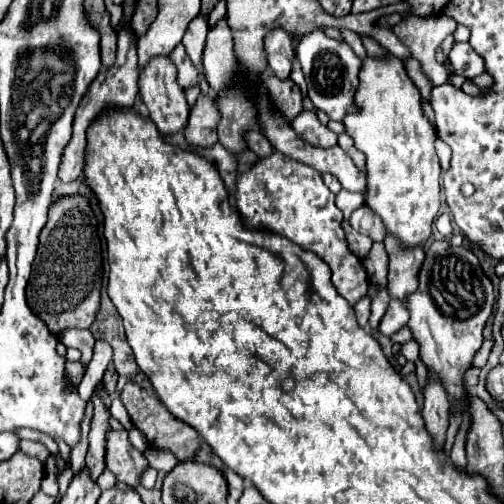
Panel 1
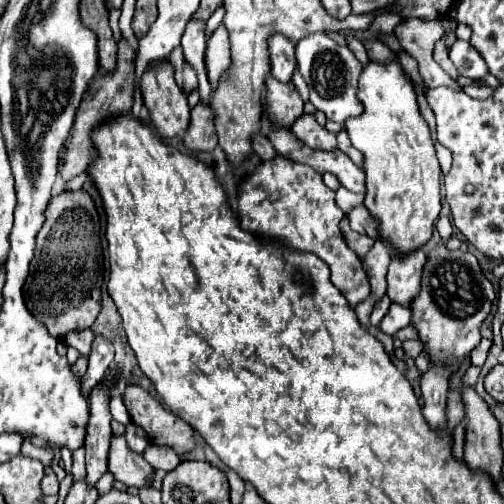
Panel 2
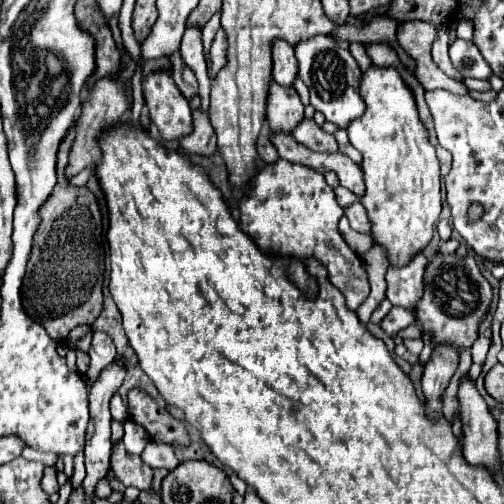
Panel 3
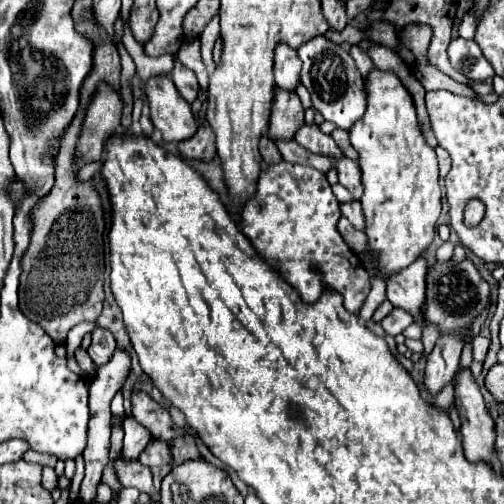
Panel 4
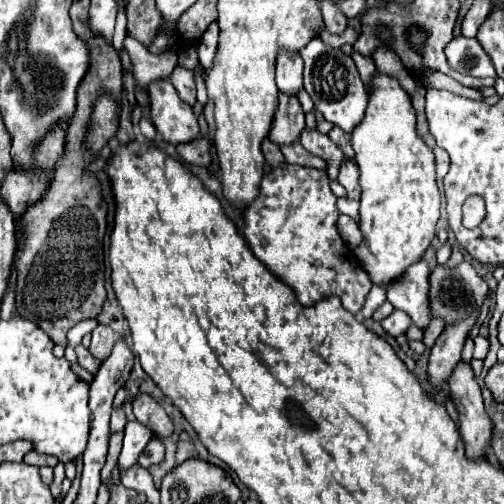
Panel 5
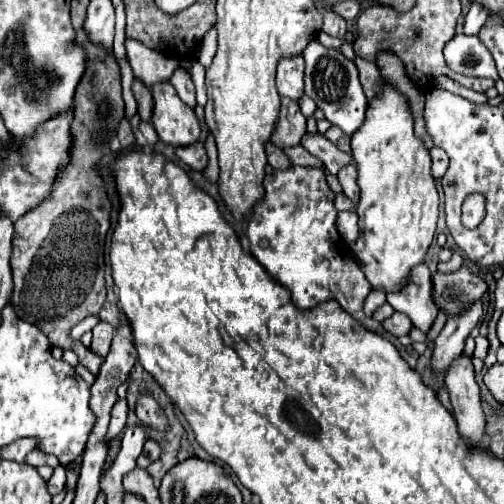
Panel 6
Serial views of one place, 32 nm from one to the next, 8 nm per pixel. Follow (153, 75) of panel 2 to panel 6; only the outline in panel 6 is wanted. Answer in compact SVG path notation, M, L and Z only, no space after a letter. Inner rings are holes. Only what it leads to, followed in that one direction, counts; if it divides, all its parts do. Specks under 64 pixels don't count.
M160 82L160 84L152 84L150 86L152 92L152 100L154 100L154 108L152 108L152 126L156 128L156 132L160 134L160 140L172 146L188 146L194 144L196 140L200 140L200 122L194 114L192 108L188 108L176 94L176 90L172 88L170 82Z

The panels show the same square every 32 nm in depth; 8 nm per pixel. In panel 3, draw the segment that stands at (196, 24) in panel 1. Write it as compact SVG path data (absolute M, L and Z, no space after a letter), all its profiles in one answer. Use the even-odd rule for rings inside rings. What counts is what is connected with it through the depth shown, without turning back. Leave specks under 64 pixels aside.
M188 26L182 36L180 46L184 62L194 70L200 90L198 96L201 100L201 108L204 111L209 109L210 104L210 76L208 76L208 64L204 62L204 44L202 44L202 30L198 26Z

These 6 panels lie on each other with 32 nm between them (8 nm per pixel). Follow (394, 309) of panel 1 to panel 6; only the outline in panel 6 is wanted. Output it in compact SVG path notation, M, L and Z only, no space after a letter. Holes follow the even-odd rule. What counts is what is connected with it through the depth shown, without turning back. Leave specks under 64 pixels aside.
M394 312L388 320L382 322L382 326L386 328L386 332L390 332L392 336L406 336L412 328L412 322L408 320L408 316L404 316L402 312Z

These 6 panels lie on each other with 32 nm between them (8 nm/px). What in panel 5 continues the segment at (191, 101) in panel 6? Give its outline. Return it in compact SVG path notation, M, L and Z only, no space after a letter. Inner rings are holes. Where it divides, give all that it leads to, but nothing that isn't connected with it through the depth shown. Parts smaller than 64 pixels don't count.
M176 66L174 72L170 74L170 80L172 80L174 88L178 90L180 98L186 104L194 106L196 104L196 80L194 80L194 72L184 68L184 66Z

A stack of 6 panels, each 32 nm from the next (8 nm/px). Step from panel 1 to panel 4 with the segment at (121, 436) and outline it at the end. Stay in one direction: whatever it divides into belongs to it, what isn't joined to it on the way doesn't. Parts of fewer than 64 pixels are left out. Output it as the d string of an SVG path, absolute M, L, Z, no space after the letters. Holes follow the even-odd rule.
M120 454L114 460L114 470L122 486L134 486L140 492L146 492L154 502L160 500L160 494L152 486L152 472L148 466L142 466L140 460L124 460Z

